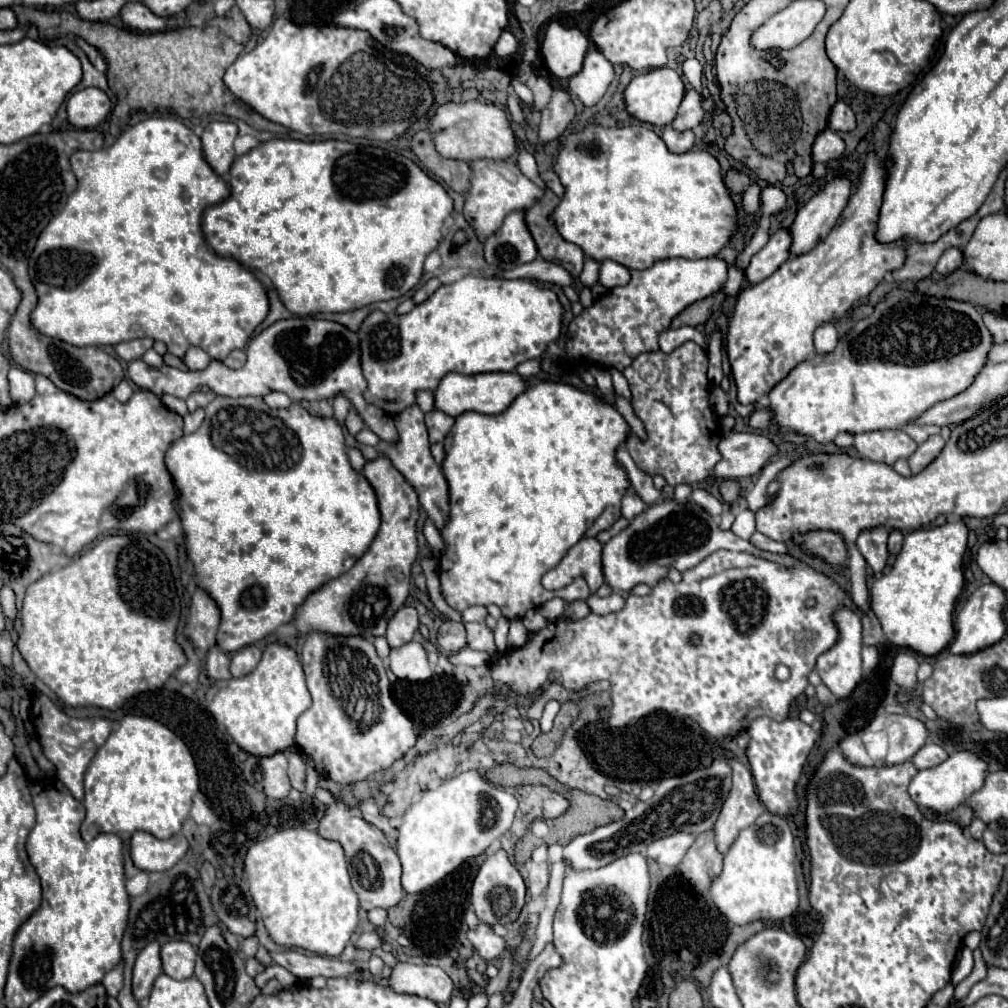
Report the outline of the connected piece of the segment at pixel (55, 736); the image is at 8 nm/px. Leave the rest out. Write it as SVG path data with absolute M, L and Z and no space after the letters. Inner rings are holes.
M43 693L33 699L31 705L31 721L39 735L39 743L43 747L45 757L57 767L59 781L71 791L71 795L81 801L83 799L83 775L87 765L94 757L97 748L107 740L111 733L111 721L103 717L75 718L67 715ZM87 742L87 744L85 744Z

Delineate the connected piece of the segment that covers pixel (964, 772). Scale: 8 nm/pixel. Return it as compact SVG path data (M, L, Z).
M957 751L937 767L917 771L909 783L909 795L919 809L931 809L933 813L947 813L965 803L977 789L981 789L987 775L987 765L971 751Z

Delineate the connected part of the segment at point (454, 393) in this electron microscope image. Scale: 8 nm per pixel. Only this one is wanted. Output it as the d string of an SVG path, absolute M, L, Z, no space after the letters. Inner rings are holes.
M497 371L497 373L479 373L479 375L461 375L461 373L449 373L441 379L439 387L435 389L435 407L443 413L457 417L465 411L477 411L477 413L503 413L511 401L521 395L527 389L527 381L515 373L515 371Z

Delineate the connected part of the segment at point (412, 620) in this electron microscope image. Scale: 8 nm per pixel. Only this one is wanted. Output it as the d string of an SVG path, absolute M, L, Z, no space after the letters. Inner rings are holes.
M401 607L395 613L393 621L389 621L385 639L387 639L389 647L395 649L395 647L401 647L401 645L409 643L417 629L419 629L419 617L417 617L415 607Z

